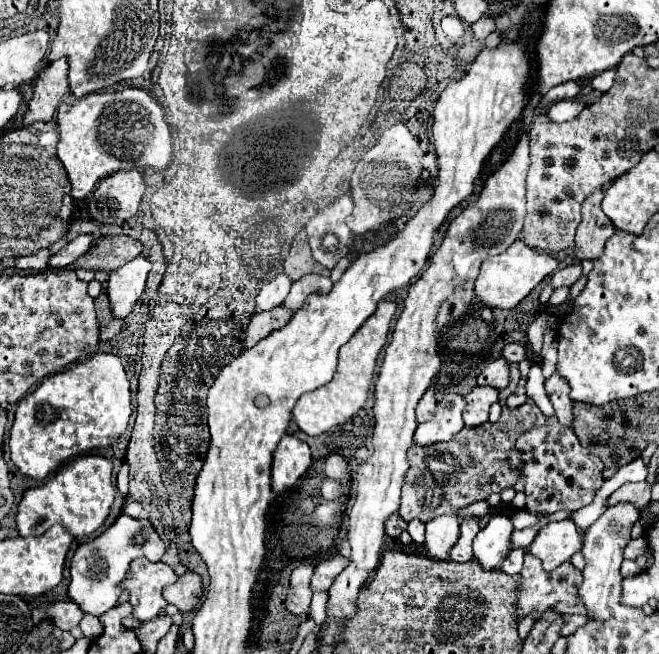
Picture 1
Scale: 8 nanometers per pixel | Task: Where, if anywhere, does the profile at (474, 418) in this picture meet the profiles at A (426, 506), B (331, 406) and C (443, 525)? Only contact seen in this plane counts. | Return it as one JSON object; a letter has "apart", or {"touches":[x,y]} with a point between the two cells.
{"A":{"touches":[476,426]},"B":"apart","C":"apart"}

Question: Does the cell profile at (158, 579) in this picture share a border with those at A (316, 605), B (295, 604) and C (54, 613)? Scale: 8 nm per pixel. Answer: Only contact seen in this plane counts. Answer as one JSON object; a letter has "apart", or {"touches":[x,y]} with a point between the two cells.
{"A":"apart","B":"apart","C":"apart"}

